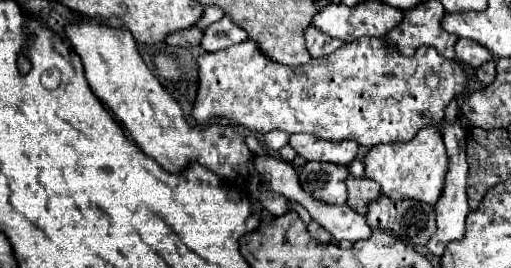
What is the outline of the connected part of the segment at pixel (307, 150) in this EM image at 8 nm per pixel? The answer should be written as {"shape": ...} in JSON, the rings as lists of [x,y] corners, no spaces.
{"shape":[[[307,133],[291,135],[289,145],[297,151],[297,155],[305,157],[307,161],[325,161],[337,165],[351,165],[359,149],[359,145],[353,141],[335,143],[327,139],[317,139],[315,135],[307,135]]]}

